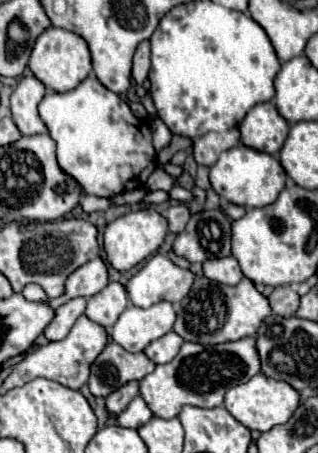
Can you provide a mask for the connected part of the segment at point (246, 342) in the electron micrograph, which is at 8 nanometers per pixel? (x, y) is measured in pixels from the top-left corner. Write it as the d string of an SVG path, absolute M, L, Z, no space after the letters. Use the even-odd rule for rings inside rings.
M244 337L232 343L222 343L218 347L202 347L200 343L186 341L170 363L156 365L156 369L140 381L140 397L160 419L178 417L184 405L220 407L224 393L230 387L246 383L256 373L260 373L260 357L254 343L256 337Z

